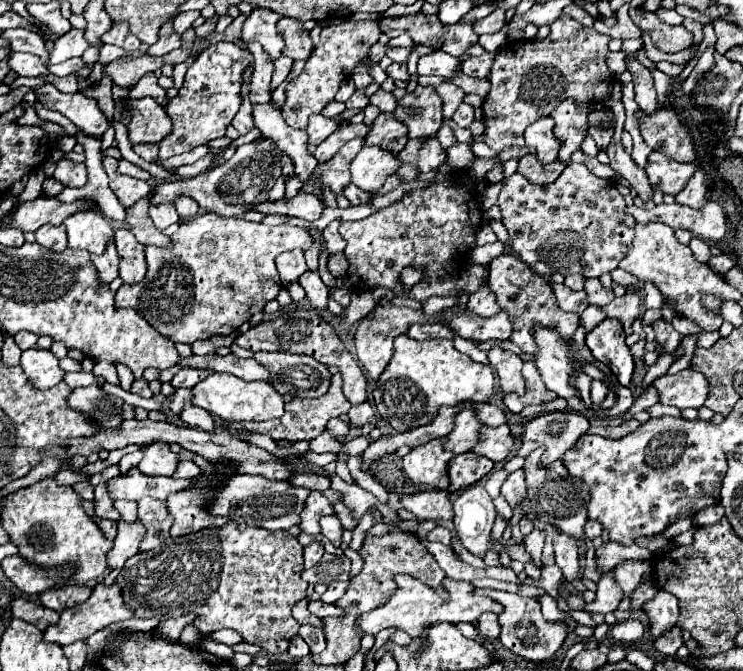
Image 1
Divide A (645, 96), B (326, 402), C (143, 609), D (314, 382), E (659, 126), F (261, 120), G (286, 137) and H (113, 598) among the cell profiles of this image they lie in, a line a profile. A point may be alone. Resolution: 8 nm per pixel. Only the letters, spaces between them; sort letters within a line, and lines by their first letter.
A
B
C
D
E
F G
H

